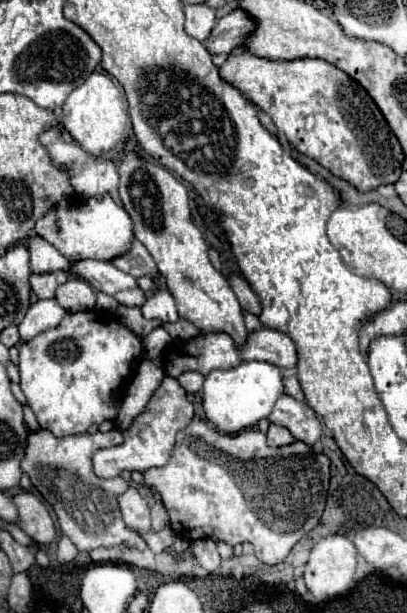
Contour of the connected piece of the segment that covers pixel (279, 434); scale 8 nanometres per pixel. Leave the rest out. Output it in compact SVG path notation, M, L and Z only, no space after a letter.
M270 424L270 428L268 428L268 444L270 446L286 446L286 444L292 444L292 442L294 442L294 436L290 434L288 428Z

